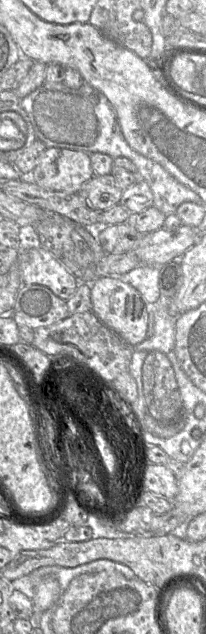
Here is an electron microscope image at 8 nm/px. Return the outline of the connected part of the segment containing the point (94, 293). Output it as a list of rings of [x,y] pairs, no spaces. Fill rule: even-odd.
[[[115,276],[98,277],[91,283],[91,301],[92,311],[97,318],[128,345],[135,346],[146,339],[147,303],[132,285]]]

